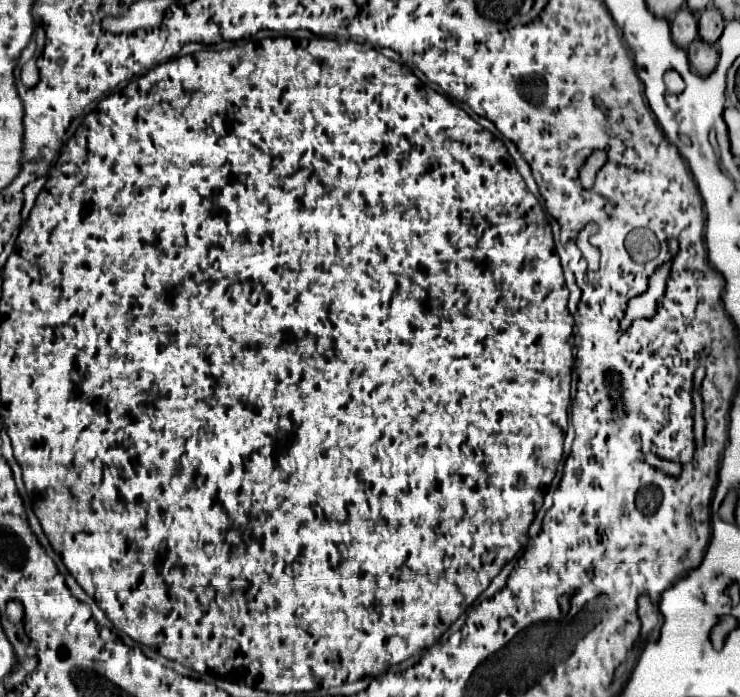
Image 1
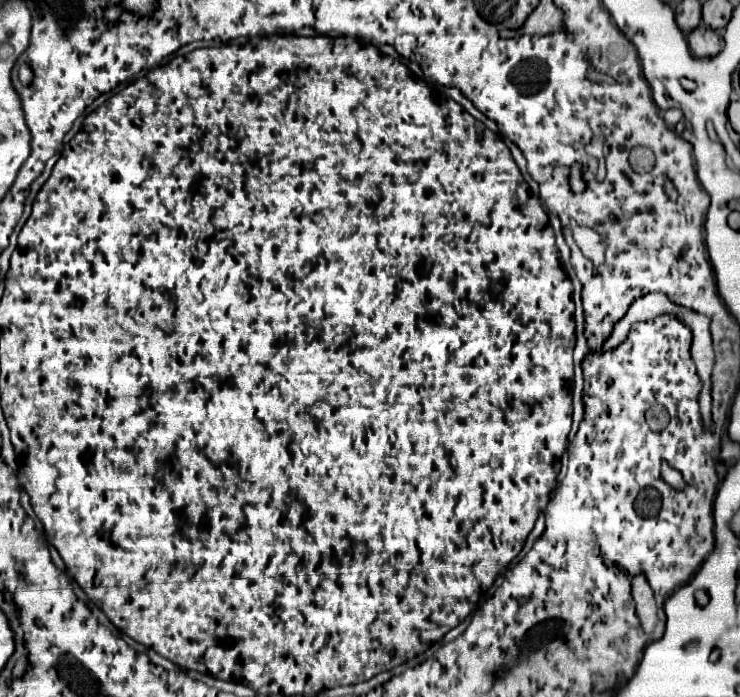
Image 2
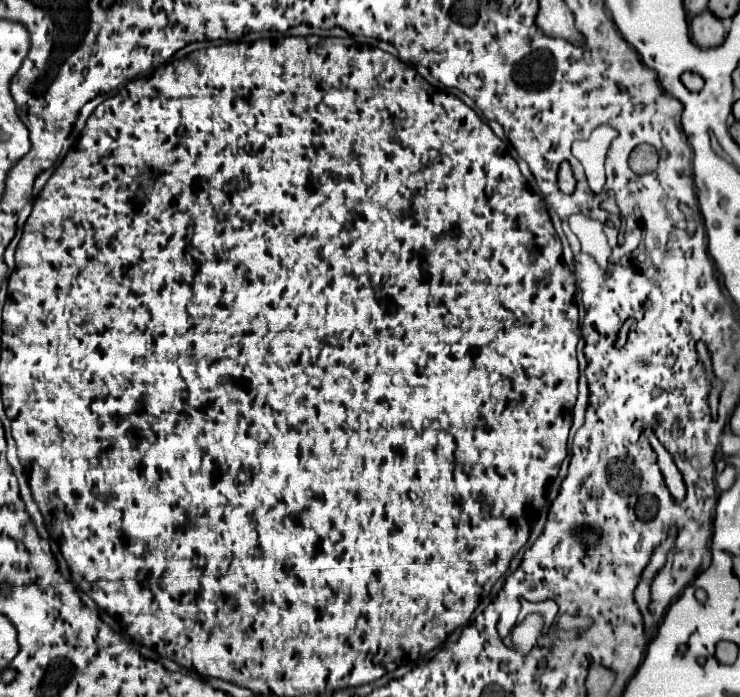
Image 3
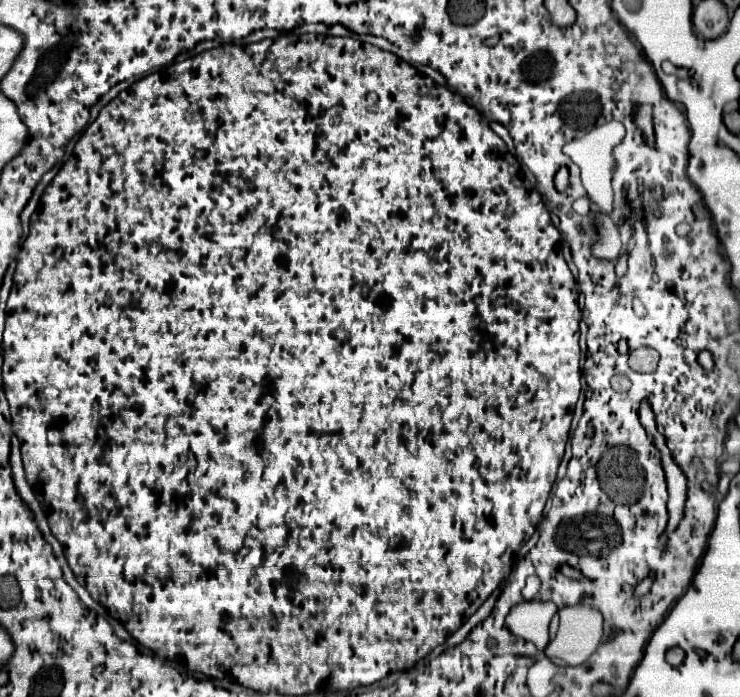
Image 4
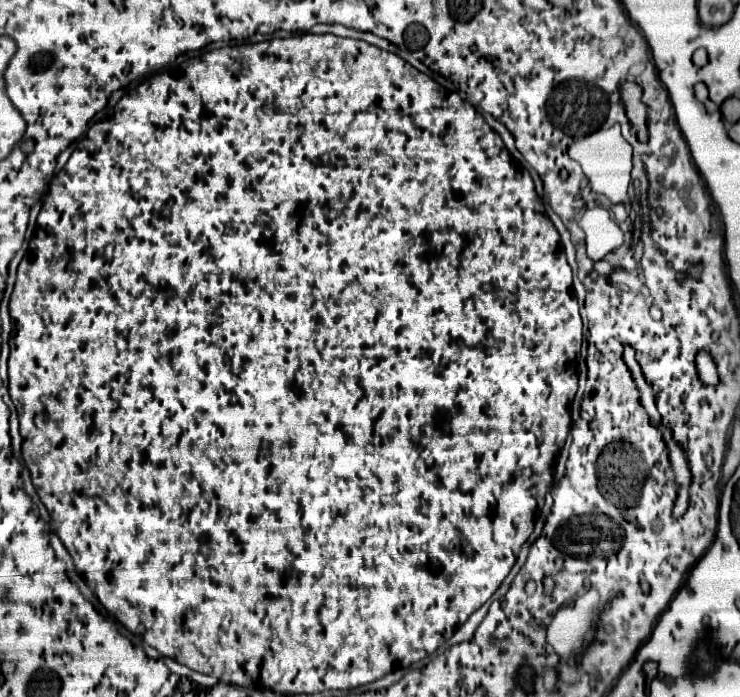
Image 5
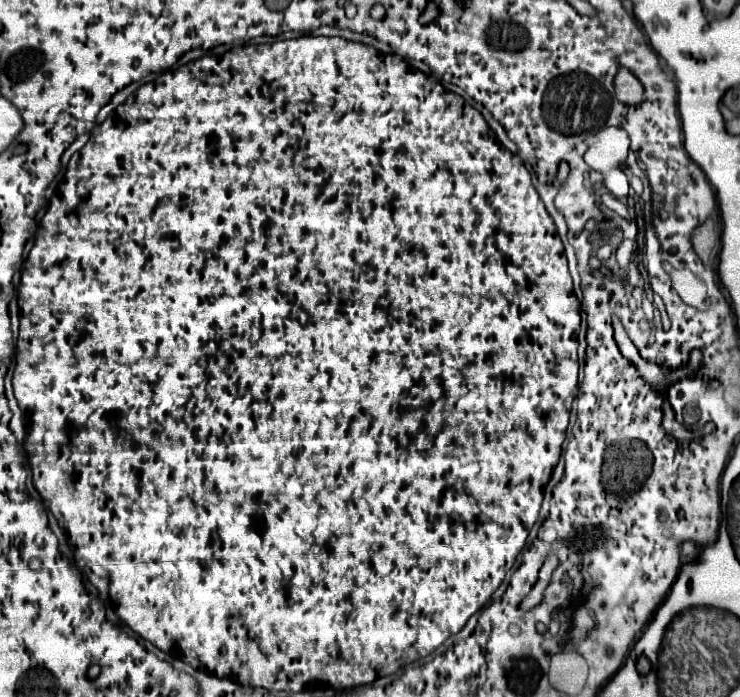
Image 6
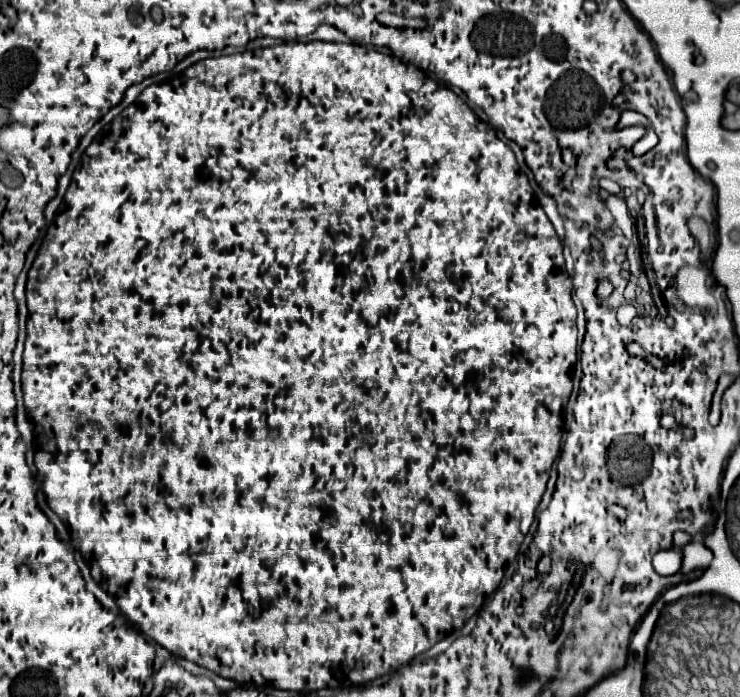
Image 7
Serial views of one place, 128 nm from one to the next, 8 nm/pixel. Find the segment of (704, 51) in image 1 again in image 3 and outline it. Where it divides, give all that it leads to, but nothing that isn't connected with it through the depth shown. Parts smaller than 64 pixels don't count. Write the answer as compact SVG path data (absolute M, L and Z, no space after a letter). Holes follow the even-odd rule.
M704 10L700 16L694 16L690 22L692 40L700 48L712 48L724 42L724 26L720 18L716 18L710 10Z

